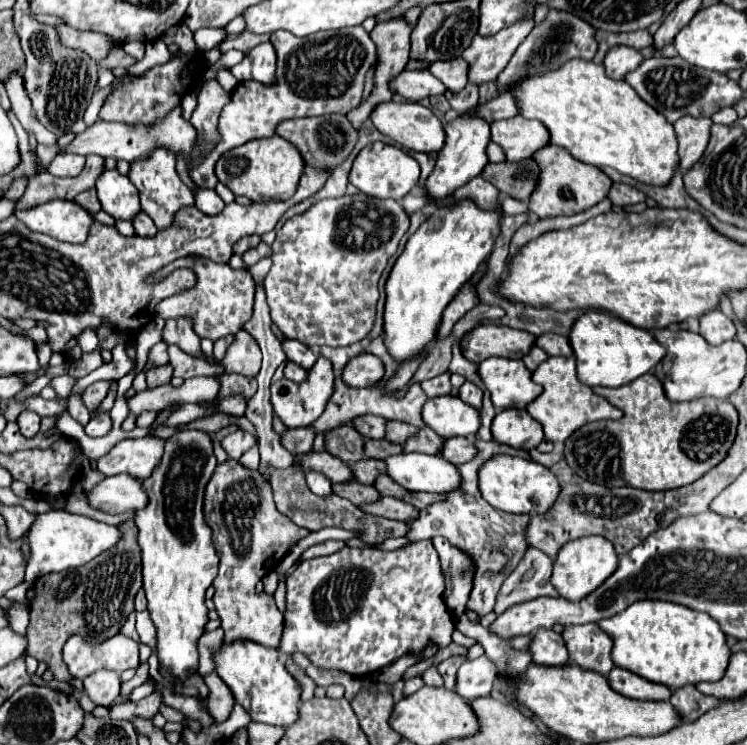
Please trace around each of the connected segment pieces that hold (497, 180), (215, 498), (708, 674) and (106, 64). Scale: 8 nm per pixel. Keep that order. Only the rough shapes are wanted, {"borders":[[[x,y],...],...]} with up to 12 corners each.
{"borders":[[[487,164],[481,176],[521,202],[537,186],[539,166]],[[215,468],[203,516],[221,558],[225,642],[279,648],[283,614],[255,586],[305,538],[271,484]],[[639,600],[599,626],[613,662],[671,690],[723,678],[705,612]],[[121,46],[113,48],[101,68],[129,68],[137,62]]]}

